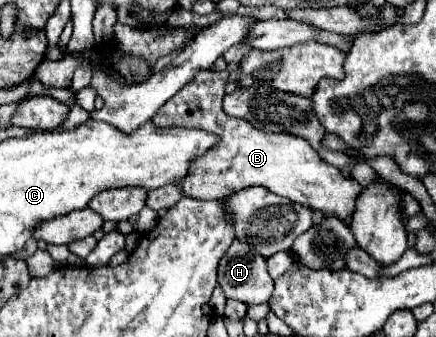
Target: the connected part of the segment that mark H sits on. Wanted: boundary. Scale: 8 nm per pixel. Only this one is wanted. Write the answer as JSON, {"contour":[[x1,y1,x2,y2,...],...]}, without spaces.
{"contour":[[233,240,225,256,219,260,217,282,227,298,241,300,247,306,269,302,273,292,267,260,239,240]]}

